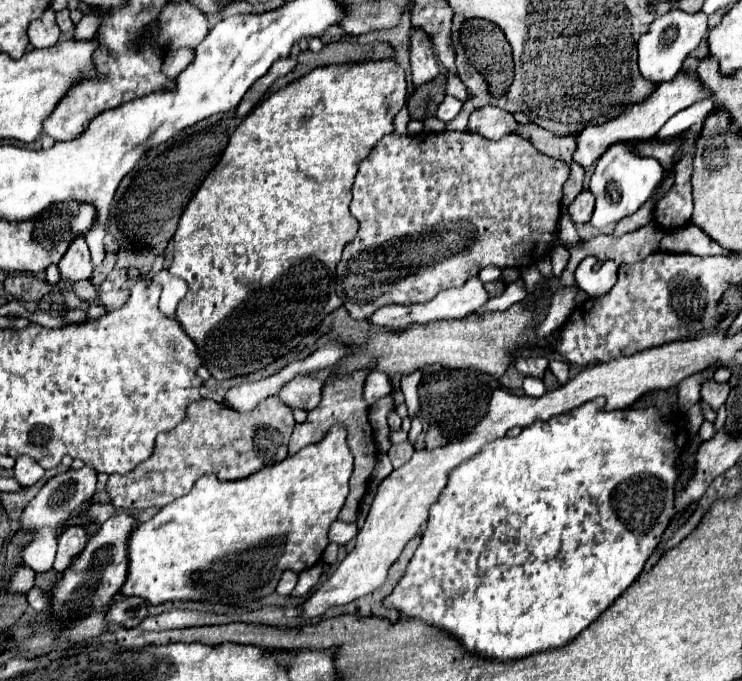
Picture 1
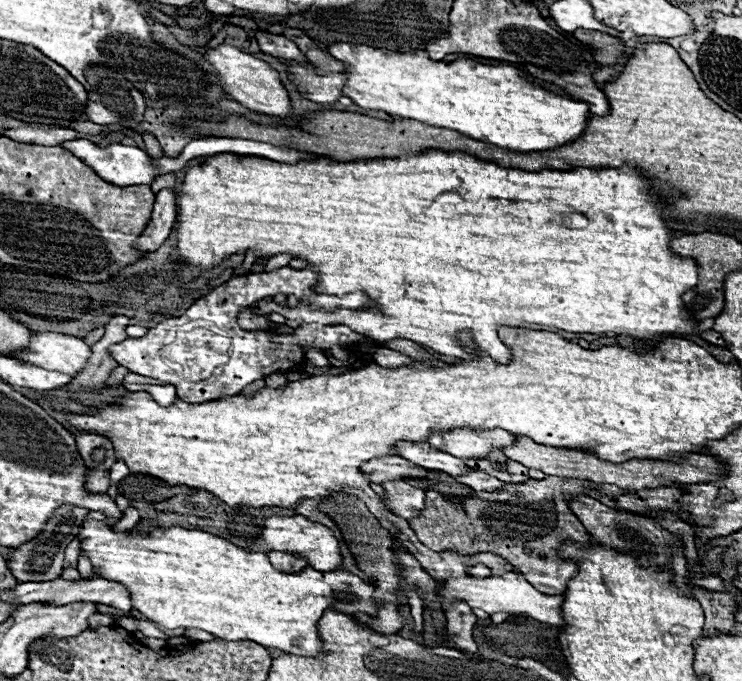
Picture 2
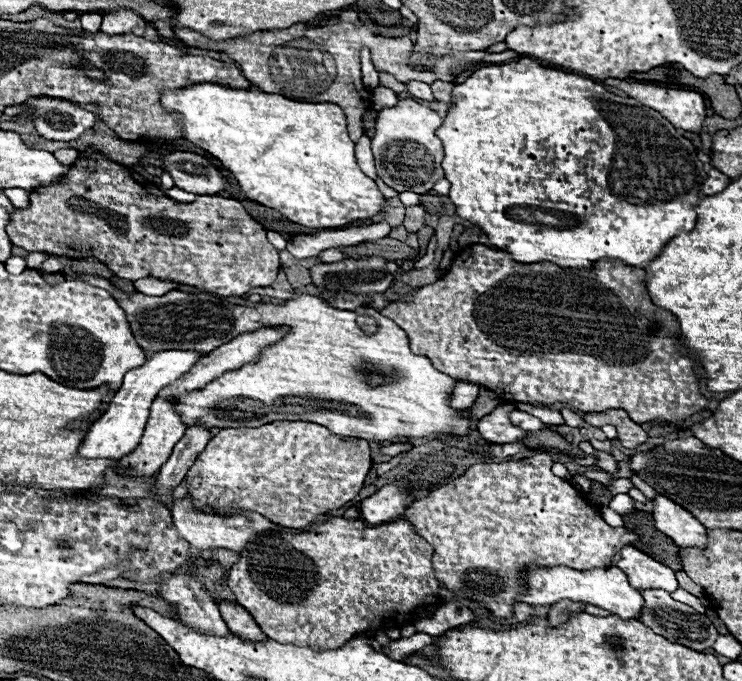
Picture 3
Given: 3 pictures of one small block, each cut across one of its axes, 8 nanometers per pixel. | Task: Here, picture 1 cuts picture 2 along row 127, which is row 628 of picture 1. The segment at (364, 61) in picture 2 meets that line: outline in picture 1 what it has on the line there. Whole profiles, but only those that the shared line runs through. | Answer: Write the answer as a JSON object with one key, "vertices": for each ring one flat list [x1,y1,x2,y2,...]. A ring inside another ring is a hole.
{"vertices":[[590,400,574,408,572,412,564,412,546,422,536,422,522,430,518,438,500,438,488,446,474,458,466,460,458,468,452,470,448,486,440,494,440,500,430,508,428,526,422,534,422,542,414,552,404,576,396,584,394,592,384,600,386,608,396,608,400,612,400,620,422,620,428,626,434,626,448,636,452,636,466,652,482,656,486,660,522,660,526,656,556,650,572,642,584,628,588,628,642,572,646,560,652,550,658,546,668,520,672,518,672,500,674,500,674,482,678,476,678,452,686,442,686,426,684,416,666,420,654,408,646,410,602,410,604,400]]}

